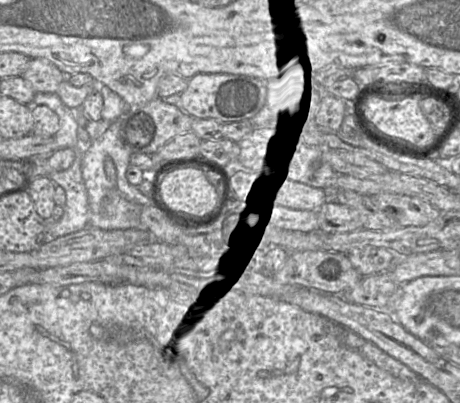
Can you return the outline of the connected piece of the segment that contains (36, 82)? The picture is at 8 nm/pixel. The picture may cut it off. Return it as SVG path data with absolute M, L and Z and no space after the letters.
M31 59L22 77L36 93L56 93L66 78L55 65L42 59Z

